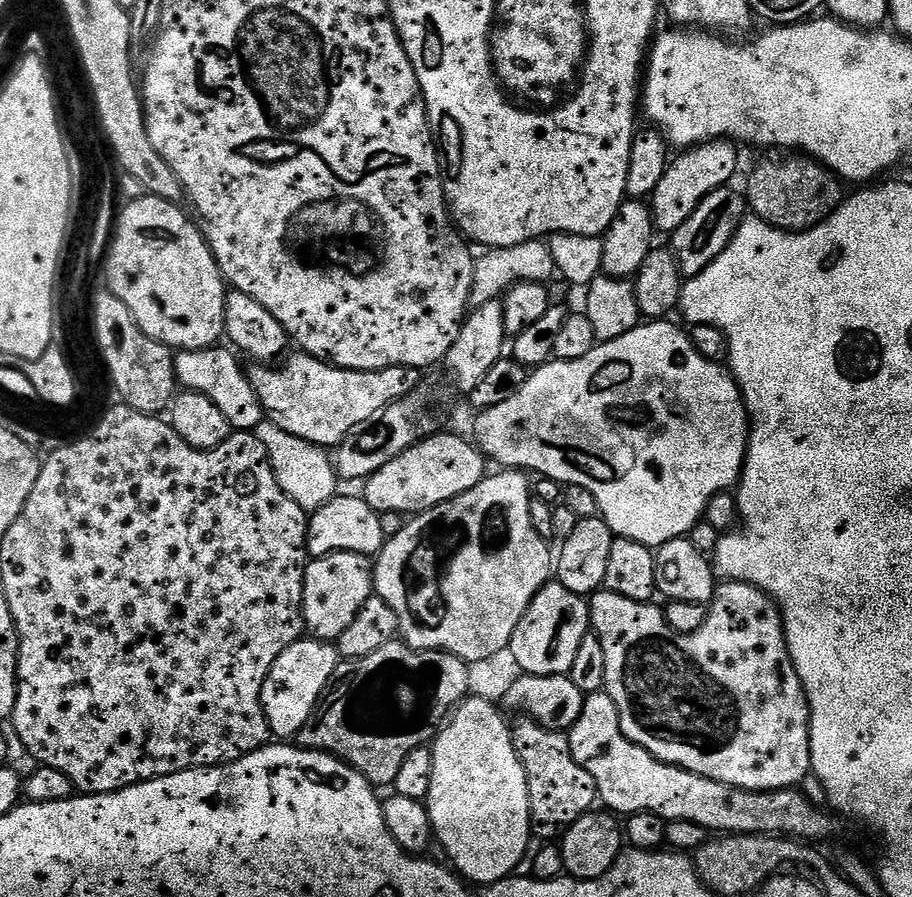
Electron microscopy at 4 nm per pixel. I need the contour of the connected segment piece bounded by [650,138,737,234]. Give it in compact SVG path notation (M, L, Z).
M721 138L710 144L702 144L679 153L680 156L669 163L666 174L662 174L662 182L652 192L650 207L652 209L652 223L657 233L671 234L677 232L694 214L694 210L714 190L731 185L732 175L736 172L735 143Z

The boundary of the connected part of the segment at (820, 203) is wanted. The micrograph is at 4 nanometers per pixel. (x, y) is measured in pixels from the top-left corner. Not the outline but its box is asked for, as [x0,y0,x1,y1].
[746,154,845,232]

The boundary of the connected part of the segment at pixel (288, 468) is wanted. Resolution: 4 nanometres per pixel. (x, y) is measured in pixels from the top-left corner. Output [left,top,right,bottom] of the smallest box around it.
[254,422,338,513]

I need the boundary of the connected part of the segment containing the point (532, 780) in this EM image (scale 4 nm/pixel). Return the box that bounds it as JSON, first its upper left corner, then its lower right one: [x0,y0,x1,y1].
[511,715,597,842]

